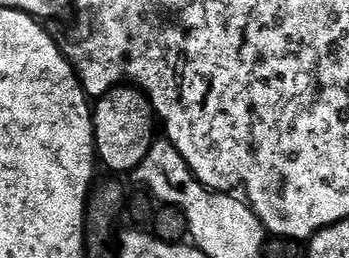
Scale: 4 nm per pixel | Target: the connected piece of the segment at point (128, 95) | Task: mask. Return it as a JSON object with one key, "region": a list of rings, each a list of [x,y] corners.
{"region":[[[126,84],[116,86],[114,90],[107,91],[102,98],[96,99],[93,106],[93,145],[97,147],[97,156],[100,165],[114,170],[117,174],[132,175],[139,164],[143,164],[143,156],[151,149],[155,141],[153,135],[153,122],[155,126],[155,115],[153,106],[148,98],[140,90]]]}

